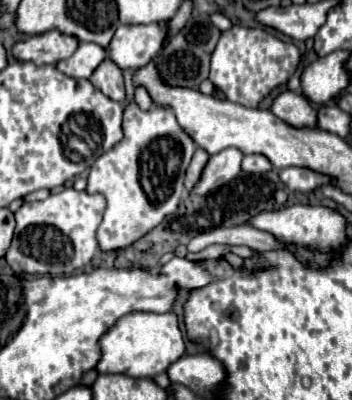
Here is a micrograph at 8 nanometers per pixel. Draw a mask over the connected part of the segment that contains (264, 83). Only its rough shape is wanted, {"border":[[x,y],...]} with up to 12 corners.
{"border":[[230,27],[210,81],[228,101],[258,103],[300,61],[294,43]]}

